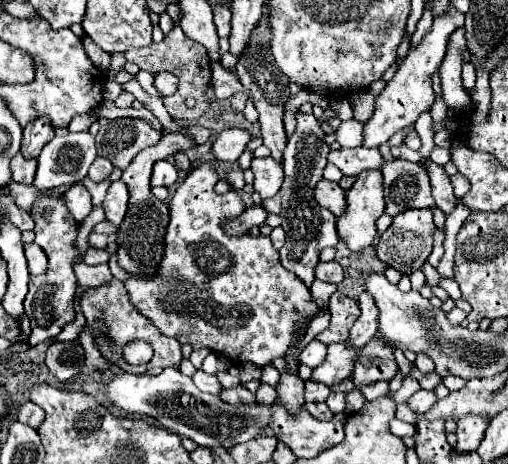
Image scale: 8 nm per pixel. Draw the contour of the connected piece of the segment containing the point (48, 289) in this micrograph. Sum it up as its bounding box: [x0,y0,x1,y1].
[23,197,81,345]

